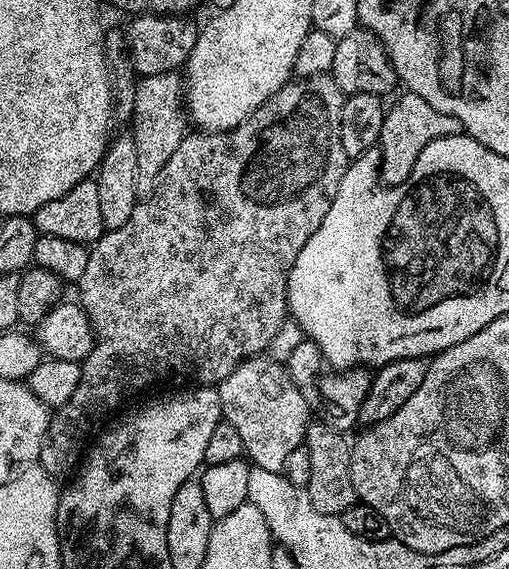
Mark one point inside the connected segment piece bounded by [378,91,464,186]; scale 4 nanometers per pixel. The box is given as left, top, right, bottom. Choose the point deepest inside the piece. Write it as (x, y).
(410, 123)

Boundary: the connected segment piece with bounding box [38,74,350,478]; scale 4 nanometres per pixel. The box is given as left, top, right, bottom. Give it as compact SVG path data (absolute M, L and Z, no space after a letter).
M301 76L293 78L282 86L246 122L242 122L236 128L228 132L209 132L196 134L200 136L185 135L183 142L170 154L170 162L162 166L158 178L154 182L154 190L149 196L143 197L134 206L134 214L122 222L122 226L110 228L104 235L88 248L86 258L86 271L78 282L80 297L78 303L88 315L92 324L92 349L88 357L80 364L80 381L78 390L70 394L70 402L55 409L51 413L46 430L46 438L42 438L42 450L38 461L39 467L46 470L46 474L53 478L68 478L75 473L89 443L88 431L92 423L103 412L116 408L131 392L139 388L148 388L155 380L164 380L167 376L193 376L195 383L200 386L216 386L224 380L243 360L249 360L252 356L259 356L267 349L268 343L278 334L278 326L282 326L288 311L288 279L290 270L302 254L302 246L310 242L310 234L322 226L326 218L326 210L334 202L334 198L340 189L340 183L344 177L344 171L348 169L350 157L346 150L342 150L342 138L338 134L340 115L344 105L345 93L341 92L334 78L326 76Z

